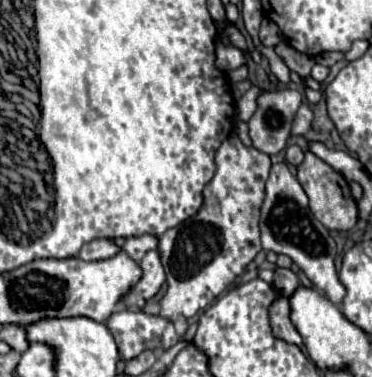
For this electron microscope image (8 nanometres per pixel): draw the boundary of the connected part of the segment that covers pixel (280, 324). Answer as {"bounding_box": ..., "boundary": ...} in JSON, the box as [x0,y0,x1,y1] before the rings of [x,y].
{"bounding_box":[270,296,302,346],"boundary":[[[280,296],[270,310],[270,322],[274,328],[274,334],[286,342],[298,344],[302,346],[302,336],[298,334],[298,330],[294,328],[292,320],[290,320],[290,302],[286,296]]]}

